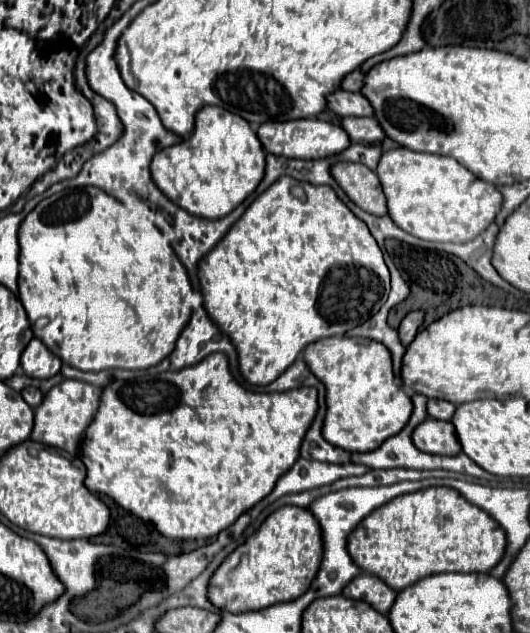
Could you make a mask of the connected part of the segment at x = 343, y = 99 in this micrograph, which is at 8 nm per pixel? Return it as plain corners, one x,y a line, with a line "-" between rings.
336,90
336,94
332,92
330,98
326,98
326,110
341,117
372,116
366,98
362,98
358,92
344,92
344,90

